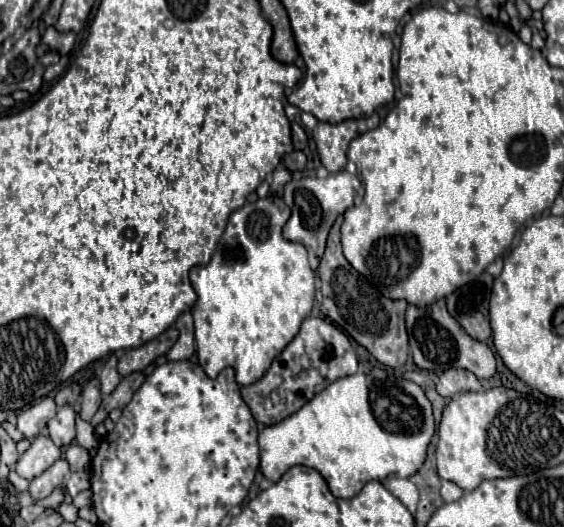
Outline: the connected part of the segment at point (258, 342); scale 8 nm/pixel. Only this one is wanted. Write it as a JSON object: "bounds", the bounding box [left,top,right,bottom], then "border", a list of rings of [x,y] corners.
{"bounds":[190,196,314,386],"border":[[[276,196],[244,204],[236,210],[206,266],[190,272],[192,288],[196,290],[196,306],[192,310],[196,328],[196,354],[198,362],[210,378],[220,370],[234,368],[240,386],[254,384],[270,368],[272,360],[286,348],[298,334],[302,320],[310,314],[314,304],[314,272],[308,266],[308,252],[302,244],[282,238],[282,226],[290,218],[290,208]]]}

